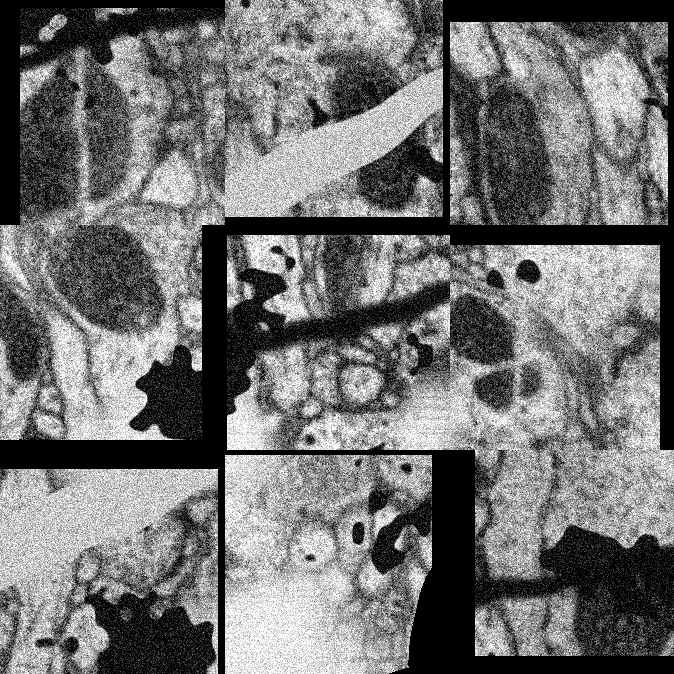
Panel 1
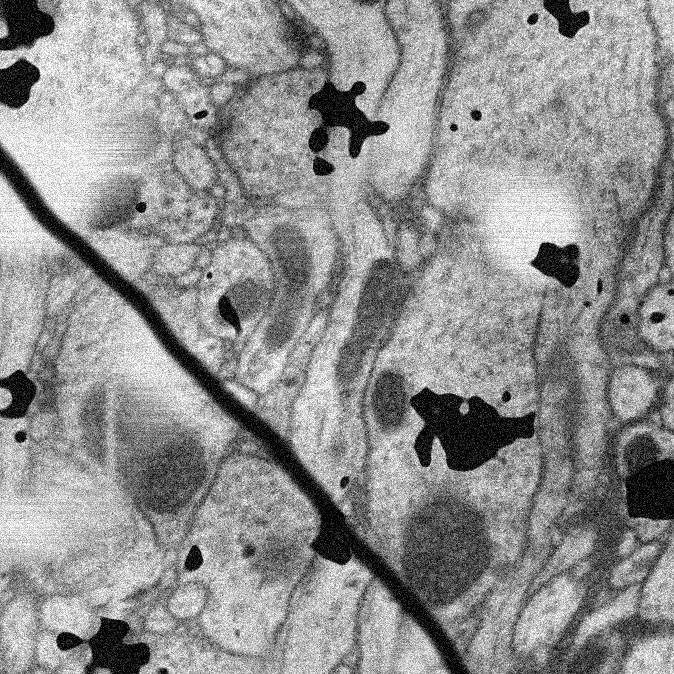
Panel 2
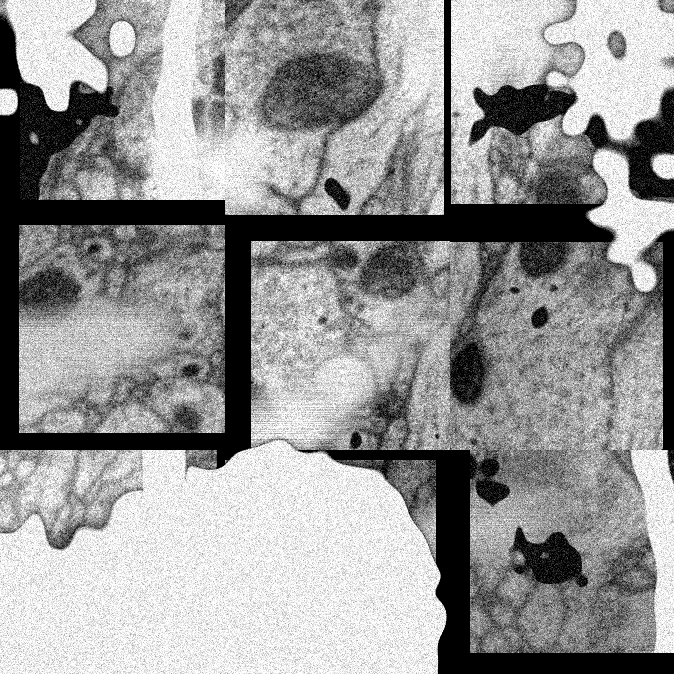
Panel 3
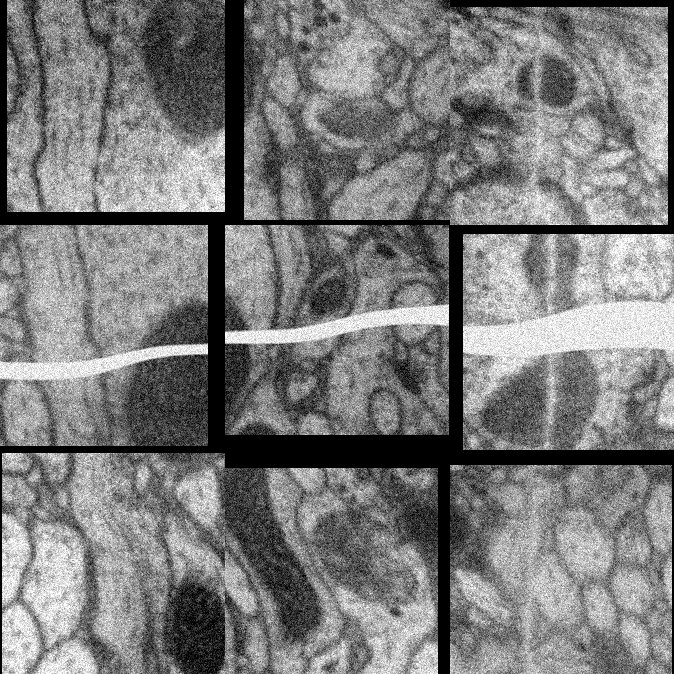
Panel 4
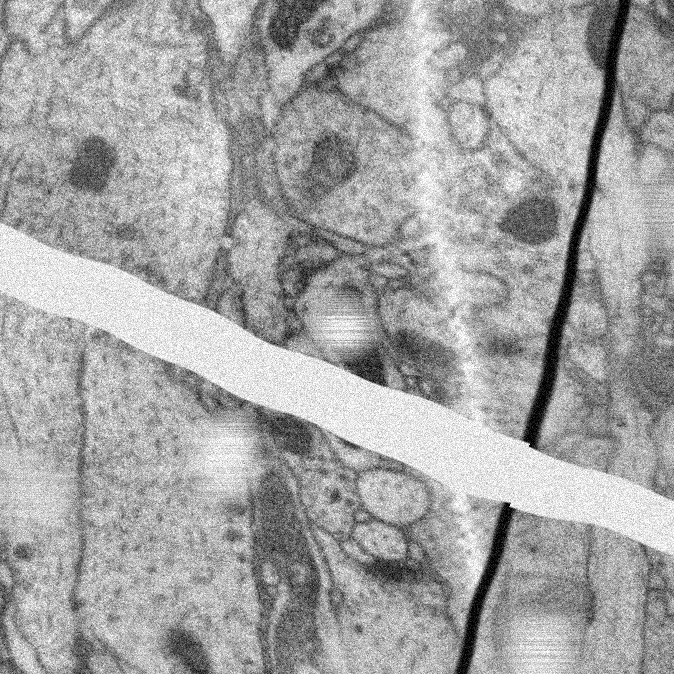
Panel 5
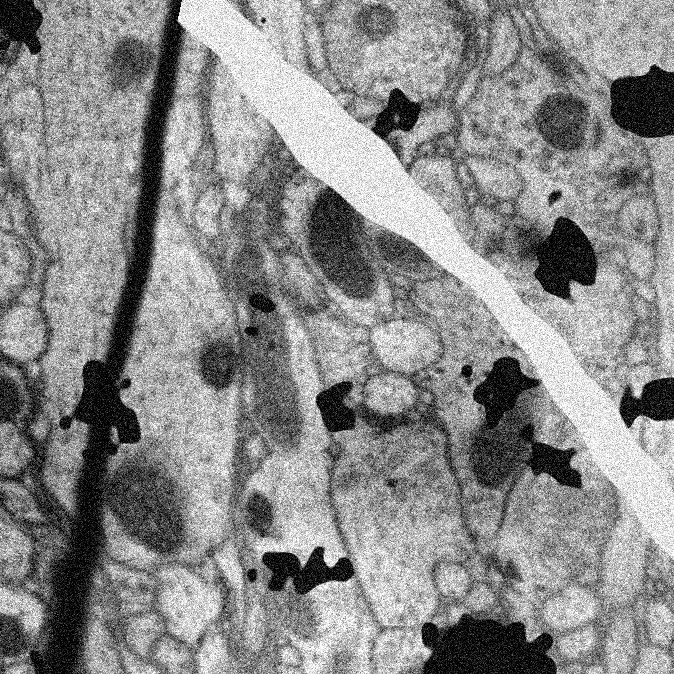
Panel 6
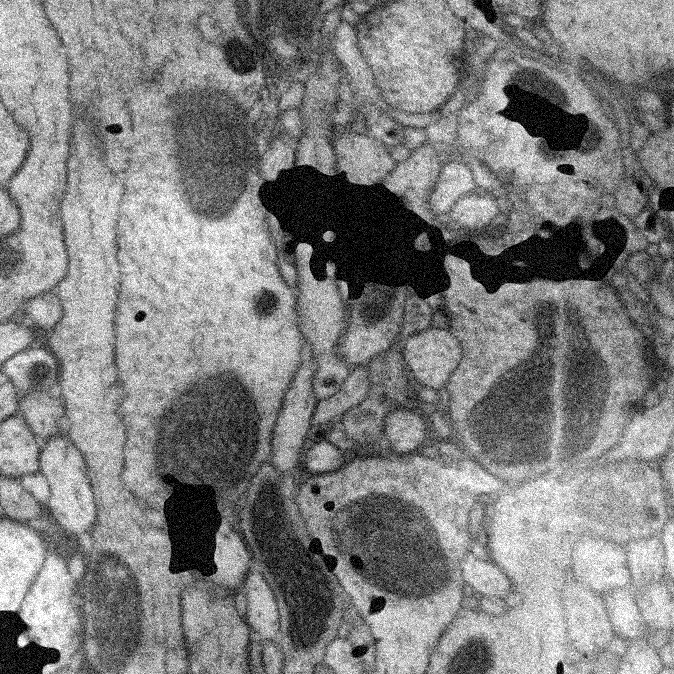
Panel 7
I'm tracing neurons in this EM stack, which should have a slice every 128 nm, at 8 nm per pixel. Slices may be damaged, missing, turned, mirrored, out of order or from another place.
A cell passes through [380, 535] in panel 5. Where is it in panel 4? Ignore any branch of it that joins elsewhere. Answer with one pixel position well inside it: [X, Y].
[387, 410]

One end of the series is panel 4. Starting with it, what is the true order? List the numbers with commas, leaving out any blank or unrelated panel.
4, 7, 1, 3, 2, 6, 5

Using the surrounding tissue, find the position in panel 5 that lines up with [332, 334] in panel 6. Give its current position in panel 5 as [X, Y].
[329, 478]

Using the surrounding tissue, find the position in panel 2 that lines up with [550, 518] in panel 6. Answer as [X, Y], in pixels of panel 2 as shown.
[99, 537]

